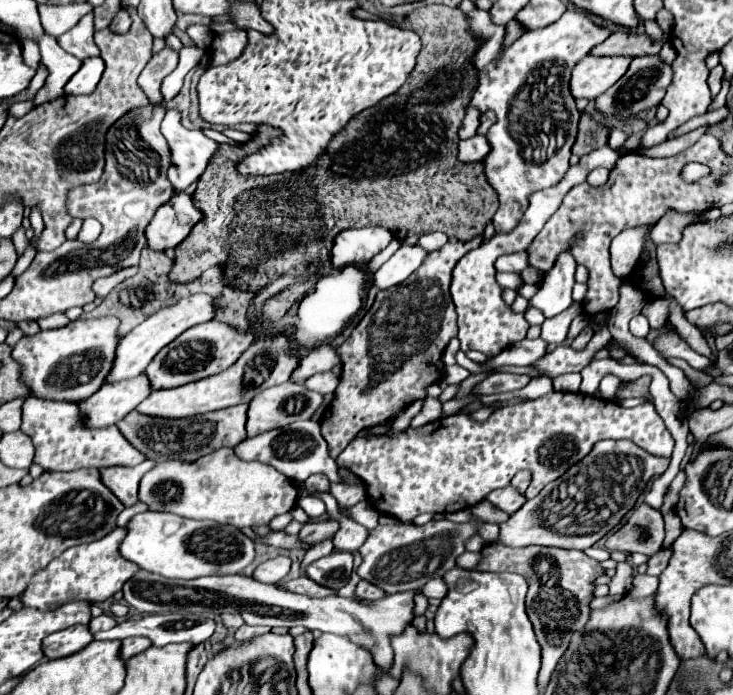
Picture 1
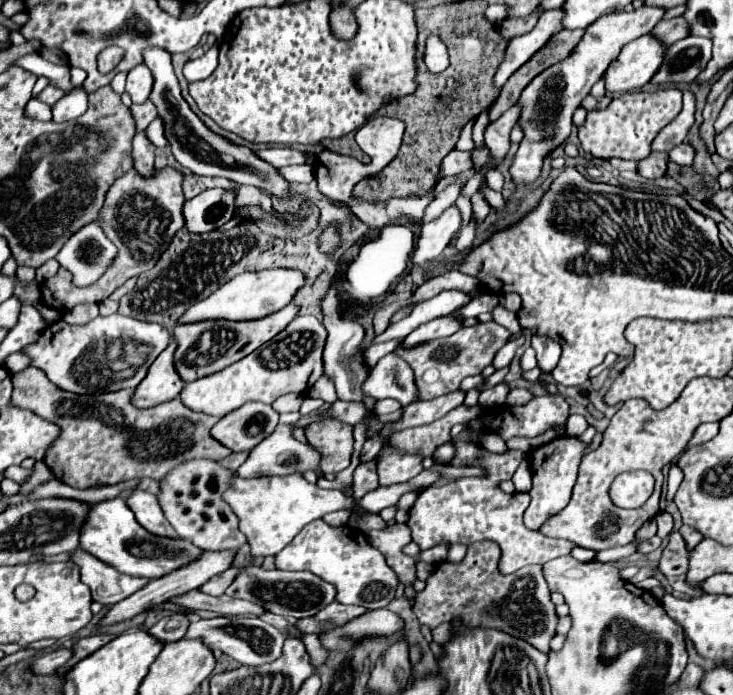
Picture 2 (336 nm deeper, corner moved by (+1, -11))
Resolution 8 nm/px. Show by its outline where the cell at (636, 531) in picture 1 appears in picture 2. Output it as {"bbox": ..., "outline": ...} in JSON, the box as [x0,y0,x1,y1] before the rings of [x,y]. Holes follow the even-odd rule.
{"bbox":[658,531,688,577],"outline":[[[674,531],[670,535],[670,543],[664,549],[658,567],[666,577],[668,575],[686,575],[686,571],[688,571],[688,547],[686,547],[686,541],[682,539],[680,531]]]}

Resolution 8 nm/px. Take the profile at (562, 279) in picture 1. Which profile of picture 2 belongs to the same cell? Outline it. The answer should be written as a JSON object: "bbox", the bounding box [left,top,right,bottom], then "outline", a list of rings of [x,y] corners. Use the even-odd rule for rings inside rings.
{"bbox":[532,335,560,373],"outline":[[[534,335],[532,337],[532,347],[536,351],[536,359],[538,359],[538,367],[542,373],[552,373],[558,359],[560,359],[560,345],[552,343],[552,339],[544,339]]]}

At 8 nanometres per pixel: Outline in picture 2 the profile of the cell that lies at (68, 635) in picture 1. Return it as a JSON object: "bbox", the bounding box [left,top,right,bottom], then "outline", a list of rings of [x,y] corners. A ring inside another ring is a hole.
{"bbox":[100,549,238,627],"outline":[[[224,549],[224,551],[204,551],[194,563],[188,563],[188,565],[184,565],[184,567],[180,567],[180,569],[176,569],[176,571],[172,571],[172,573],[168,573],[168,575],[164,575],[164,577],[160,577],[160,579],[152,579],[146,587],[142,587],[140,591],[136,591],[134,595],[130,595],[128,599],[124,599],[124,601],[120,601],[120,603],[116,603],[110,611],[108,611],[108,615],[100,621],[100,627],[106,627],[106,625],[114,625],[114,623],[118,623],[118,621],[124,621],[124,619],[130,619],[130,617],[134,617],[134,615],[138,615],[138,613],[142,613],[142,611],[148,611],[152,605],[158,605],[158,603],[164,603],[164,601],[168,601],[170,597],[174,597],[174,595],[182,595],[182,593],[186,593],[186,591],[192,591],[192,589],[198,589],[202,583],[206,583],[208,579],[212,579],[214,575],[220,575],[222,571],[226,571],[228,567],[232,567],[232,561],[234,561],[234,557],[236,557],[236,553],[238,553],[238,549]]]}

